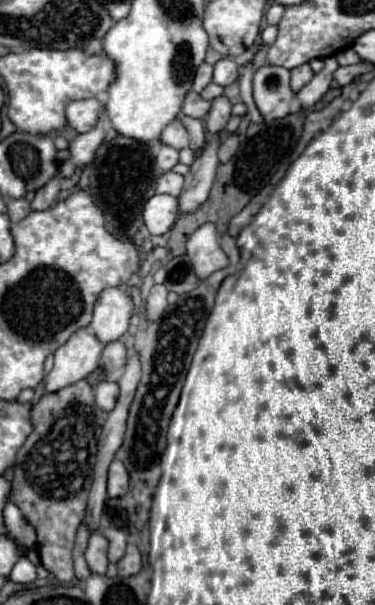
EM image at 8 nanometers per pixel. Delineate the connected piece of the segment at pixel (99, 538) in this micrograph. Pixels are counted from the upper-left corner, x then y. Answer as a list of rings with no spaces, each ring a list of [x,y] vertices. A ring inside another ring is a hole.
[[[97,530],[89,536],[89,546],[85,550],[85,558],[89,564],[89,570],[93,574],[105,574],[107,572],[107,538]]]

